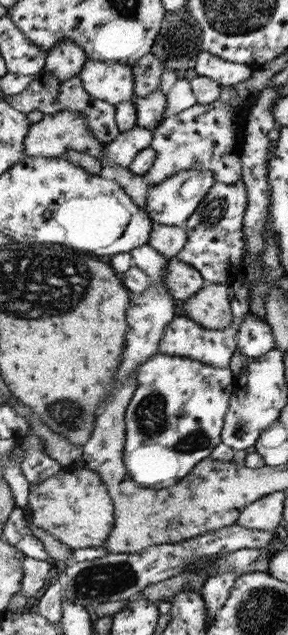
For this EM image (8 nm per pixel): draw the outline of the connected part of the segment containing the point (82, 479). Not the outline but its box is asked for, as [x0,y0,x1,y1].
[29,468,117,549]

